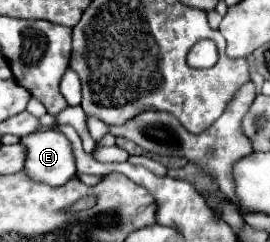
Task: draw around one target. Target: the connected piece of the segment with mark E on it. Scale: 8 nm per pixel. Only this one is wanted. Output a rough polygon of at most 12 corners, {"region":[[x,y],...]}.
{"region":[[55,129],[21,137],[25,171],[47,185],[75,177],[69,139]]}

